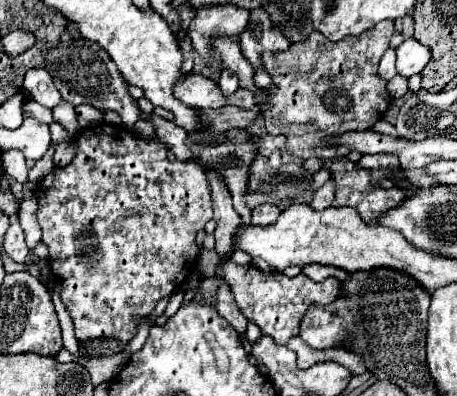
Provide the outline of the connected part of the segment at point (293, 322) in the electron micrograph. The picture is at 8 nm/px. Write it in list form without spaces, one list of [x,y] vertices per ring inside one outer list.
[[[232,262],[218,268],[218,274],[224,276],[232,288],[234,300],[240,312],[268,336],[272,336],[278,344],[286,344],[292,336],[298,334],[300,320],[308,310],[308,304],[328,304],[338,296],[338,280],[328,278],[324,282],[314,282],[306,274],[298,274],[294,278],[284,276],[282,272],[264,274],[252,266],[236,266]]]

